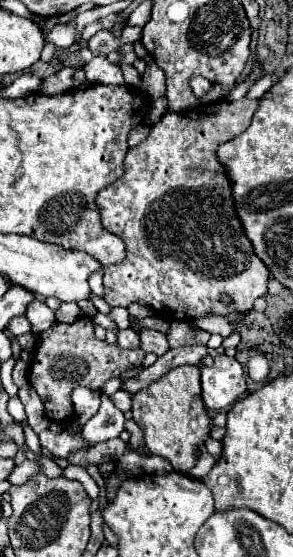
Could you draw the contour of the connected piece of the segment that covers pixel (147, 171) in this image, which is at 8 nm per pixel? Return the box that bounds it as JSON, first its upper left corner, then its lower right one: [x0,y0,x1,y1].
[97,100,269,320]

